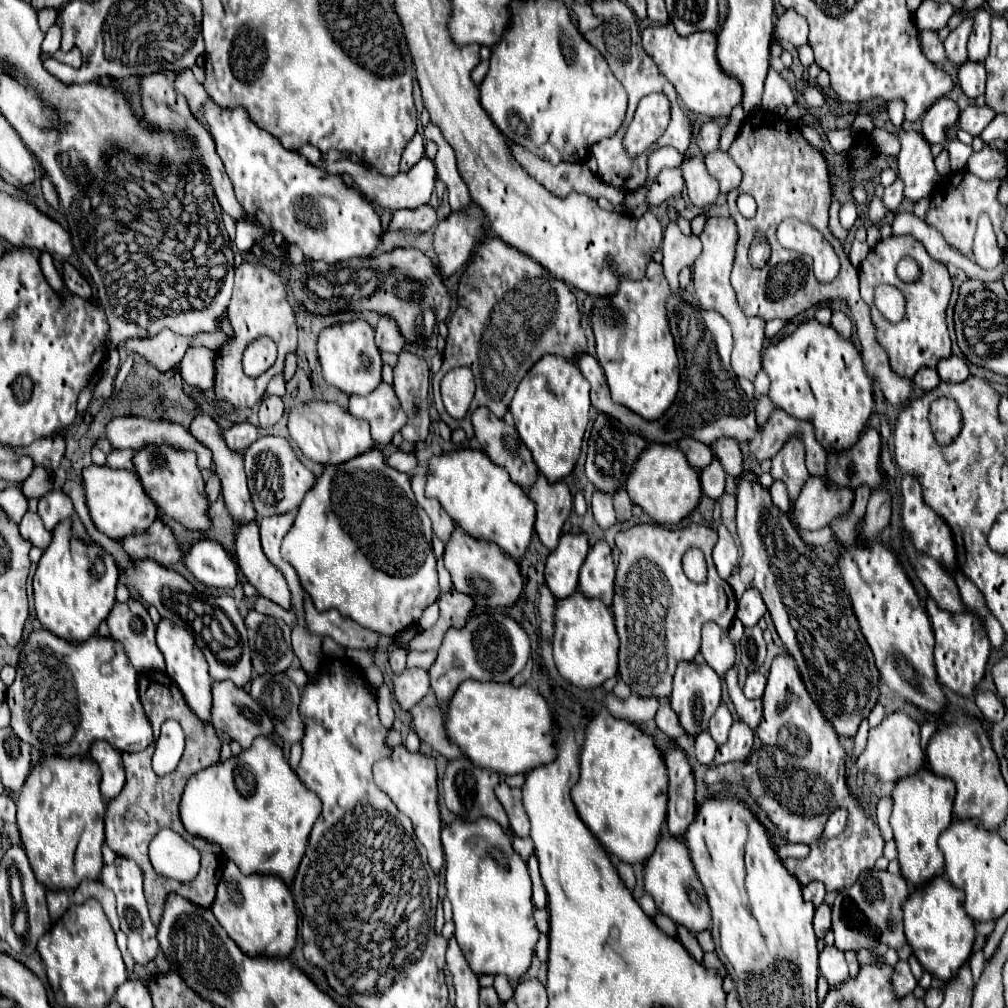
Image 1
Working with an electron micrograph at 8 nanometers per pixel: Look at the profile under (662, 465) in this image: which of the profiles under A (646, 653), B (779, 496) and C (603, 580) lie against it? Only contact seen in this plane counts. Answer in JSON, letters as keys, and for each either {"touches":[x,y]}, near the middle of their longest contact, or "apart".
{"A":{"touches":[660,524]},"B":"apart","C":"apart"}

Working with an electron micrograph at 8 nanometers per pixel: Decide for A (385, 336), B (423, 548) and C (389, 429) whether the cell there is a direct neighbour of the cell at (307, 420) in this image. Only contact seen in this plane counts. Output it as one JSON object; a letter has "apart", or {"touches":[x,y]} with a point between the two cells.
{"A":"apart","B":{"touches":[349,458]},"C":{"touches":[366,422]}}

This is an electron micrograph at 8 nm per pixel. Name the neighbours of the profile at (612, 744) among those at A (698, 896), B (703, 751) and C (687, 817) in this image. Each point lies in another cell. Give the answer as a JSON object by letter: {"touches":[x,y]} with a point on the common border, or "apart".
{"A":{"touches":[655,847]},"B":"apart","C":{"touches":[667,790]}}

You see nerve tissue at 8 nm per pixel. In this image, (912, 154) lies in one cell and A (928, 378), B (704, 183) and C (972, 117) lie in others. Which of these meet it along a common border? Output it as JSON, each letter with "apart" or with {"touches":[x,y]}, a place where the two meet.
{"A":"apart","B":"apart","C":"apart"}

